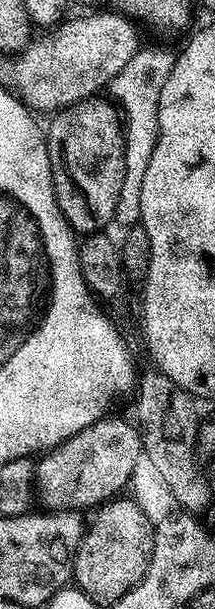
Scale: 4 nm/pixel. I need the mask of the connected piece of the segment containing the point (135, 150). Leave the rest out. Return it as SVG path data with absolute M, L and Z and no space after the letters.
M139 47L137 54L112 78L108 92L114 95L113 103L120 109L126 133L126 169L124 170L124 186L120 190L120 202L116 206L116 220L120 225L134 224L141 221L140 188L144 186L144 172L148 170L148 160L152 158L152 150L156 150L158 141L158 103L160 90L164 90L164 82L168 74L174 72L175 53L166 48Z

